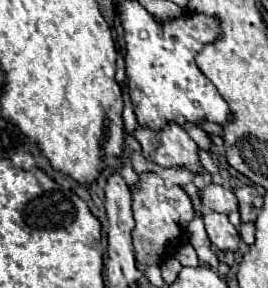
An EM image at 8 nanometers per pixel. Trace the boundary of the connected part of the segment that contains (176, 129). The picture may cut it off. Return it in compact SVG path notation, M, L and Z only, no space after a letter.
M166 124L166 128L158 132L154 132L152 128L138 126L134 130L134 136L142 144L144 156L164 168L184 166L192 172L200 168L198 146L178 124Z

